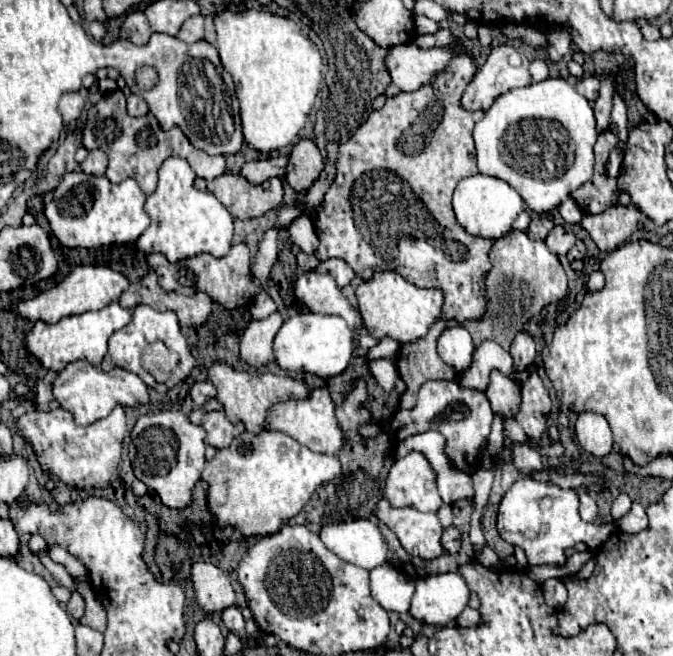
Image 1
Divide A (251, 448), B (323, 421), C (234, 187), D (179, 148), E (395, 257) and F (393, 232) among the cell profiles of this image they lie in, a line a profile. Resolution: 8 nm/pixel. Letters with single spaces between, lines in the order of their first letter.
A
B
C
D
E F

